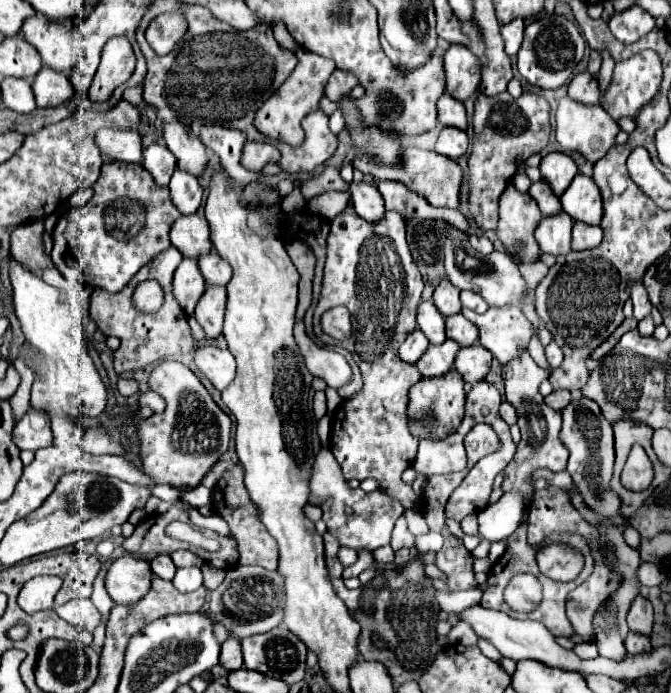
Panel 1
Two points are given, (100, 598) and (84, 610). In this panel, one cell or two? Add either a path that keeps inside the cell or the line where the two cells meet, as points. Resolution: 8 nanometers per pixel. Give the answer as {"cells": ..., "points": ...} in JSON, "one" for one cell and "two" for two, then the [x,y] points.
{"cells":"two","points":[[91,599],[91,602],[93,602],[93,604],[101,611],[101,614],[104,616],[105,620]]}

